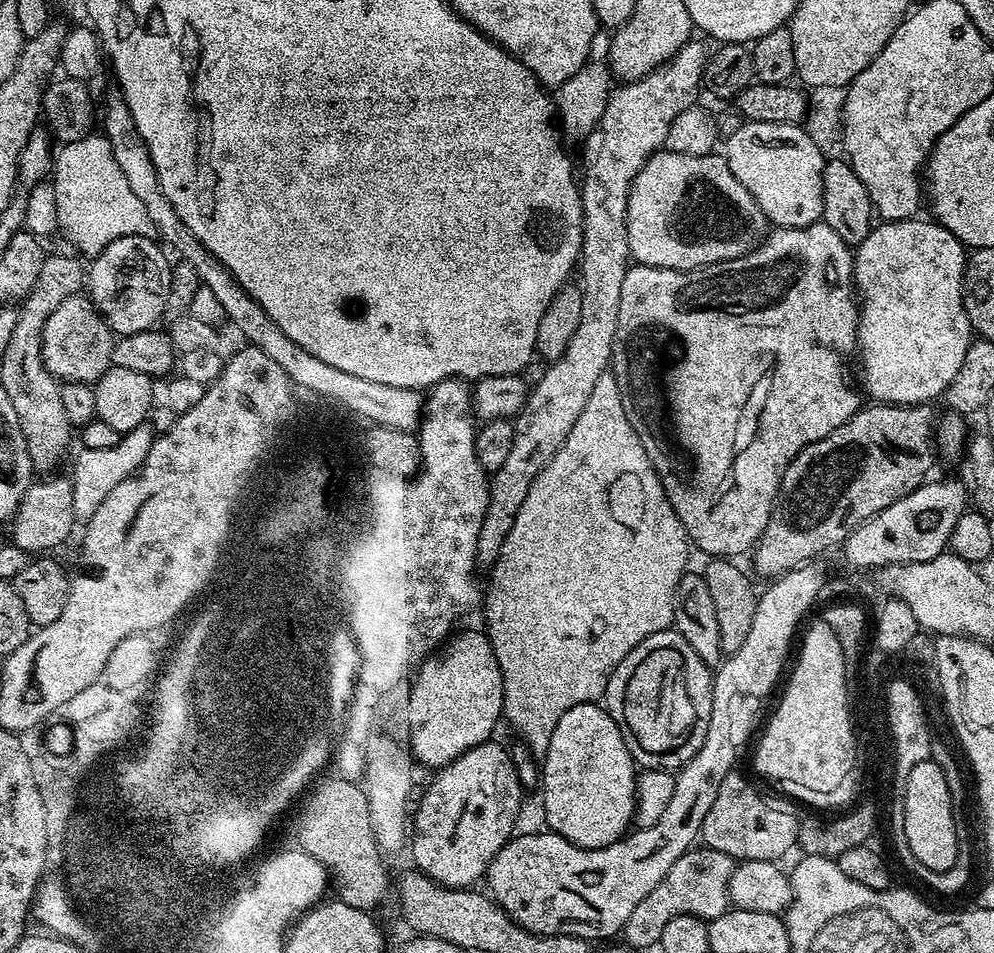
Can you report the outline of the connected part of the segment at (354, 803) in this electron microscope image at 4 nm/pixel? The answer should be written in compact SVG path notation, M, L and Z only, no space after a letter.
M335 778L323 780L313 783L307 795L299 801L300 813L296 816L299 851L324 864L334 892L336 888L335 895L343 904L372 910L388 892L388 872L374 842L366 793L359 783Z

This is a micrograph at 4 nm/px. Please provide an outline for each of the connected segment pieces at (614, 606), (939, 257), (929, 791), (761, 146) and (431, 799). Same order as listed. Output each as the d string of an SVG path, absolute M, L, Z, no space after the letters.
M589 410L578 414L578 422L570 430L566 442L548 460L548 464L540 471L538 478L530 486L530 494L526 494L526 502L518 510L514 518L514 526L510 526L510 534L502 542L502 550L496 563L491 565L492 581L486 584L482 596L482 613L484 612L483 631L494 650L494 658L498 658L498 666L502 670L504 683L505 721L512 723L519 739L532 751L536 758L542 758L550 746L550 734L554 734L554 726L558 726L558 718L579 704L591 704L599 701L604 695L608 679L613 670L650 634L667 632L673 627L674 590L685 572L689 571L688 548L690 541L682 522L678 522L678 514L670 506L664 493L662 482L638 438L638 434L630 426L626 414L621 410L615 412L595 412Z
M913 218L910 220L890 220L880 222L872 228L868 237L861 244L855 245L852 262L852 279L858 293L858 307L860 310L860 325L856 328L856 342L858 345L858 364L860 360L860 380L864 383L863 391L872 395L873 401L882 404L928 404L932 399L943 397L944 392L954 382L954 374L962 366L962 358L966 358L966 350L971 346L974 333L970 318L964 309L964 270L966 267L966 245L950 230L936 223L931 218Z
M931 758L919 762L906 778L904 820L910 854L914 854L914 858L926 866L926 870L950 870L960 852L955 838L950 786L946 786L946 774L942 774L942 766L938 766Z
M744 122L734 134L723 141L722 155L730 166L730 174L750 190L750 198L758 202L769 225L776 228L801 228L817 223L823 214L823 170L826 156L811 141L810 135L798 124Z
M485 742L483 744L479 744L478 746L474 746L470 750L466 750L464 753L462 753L461 756L458 757L454 762L450 762L447 766L445 766L445 768L439 769L439 771L437 771L435 775L433 775L436 777L433 778L432 785L430 785L429 788L426 790L423 789L422 795L420 797L420 807L415 809L414 812L414 820L416 816L416 828L414 824L414 831L411 833L410 836L410 852L412 848L412 860L414 863L416 863L413 864L415 871L423 872L424 875L429 876L430 879L433 880L435 884L441 884L444 888L472 888L473 885L475 885L474 883L475 880L478 879L479 876L481 879L481 877L483 877L485 873L487 873L488 867L490 866L490 862L494 857L496 857L496 855L498 854L498 850L502 850L502 846L506 846L508 844L508 841L511 840L514 835L514 829L512 829L512 827L515 826L516 815L518 815L520 812L520 792L522 793L522 785L520 783L520 779L518 778L518 774L514 770L514 766L512 765L512 757L510 755L509 749L507 747L503 748L503 746L500 744L492 744L492 743L493 742Z

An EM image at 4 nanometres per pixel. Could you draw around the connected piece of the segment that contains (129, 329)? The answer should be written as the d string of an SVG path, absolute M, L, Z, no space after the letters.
M141 236L118 238L91 261L86 272L86 292L108 328L117 337L149 331L163 314L171 282L170 261L156 240Z

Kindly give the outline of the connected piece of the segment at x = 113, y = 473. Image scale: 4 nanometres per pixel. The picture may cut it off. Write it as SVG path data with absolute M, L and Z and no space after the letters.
M143 424L134 430L125 433L119 443L108 450L94 450L84 448L76 458L73 472L70 472L72 489L74 490L74 512L79 523L86 524L94 516L94 511L102 506L102 501L118 486L119 482L128 480L135 475L145 458L149 456L152 444L155 440L155 433Z

